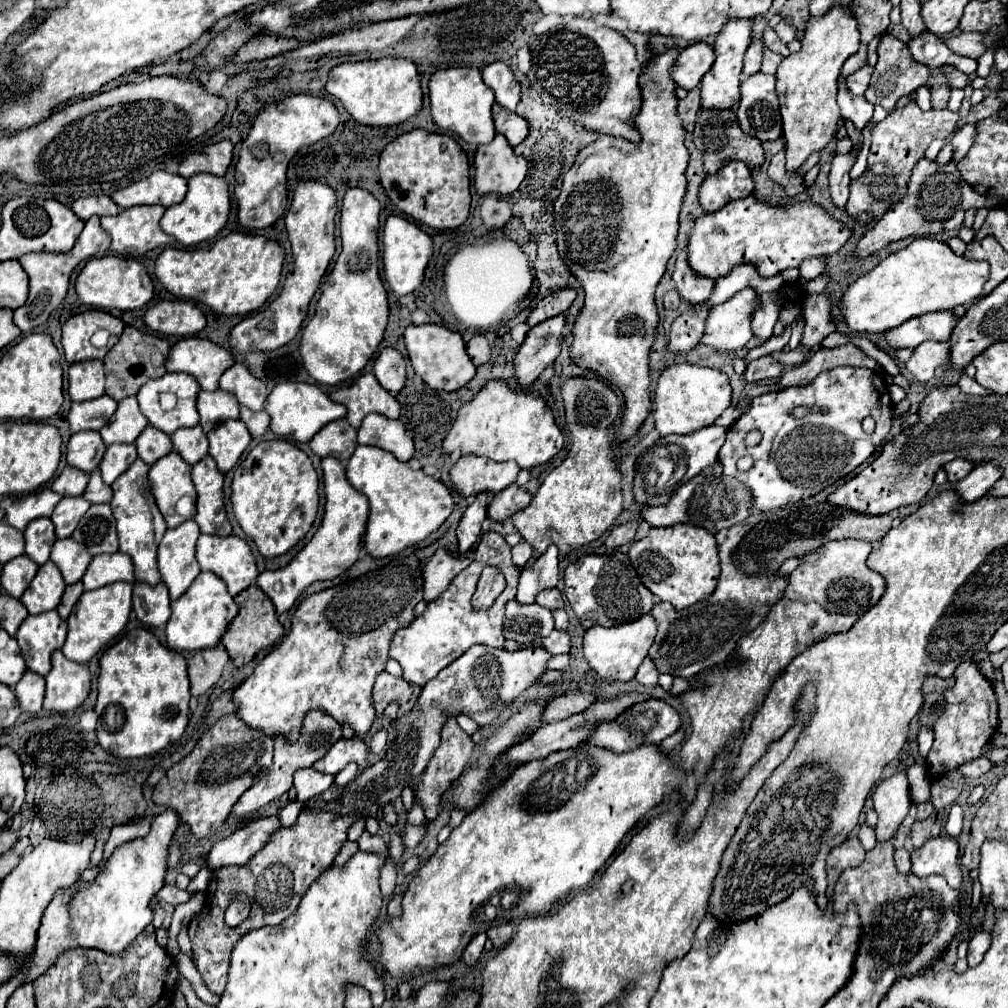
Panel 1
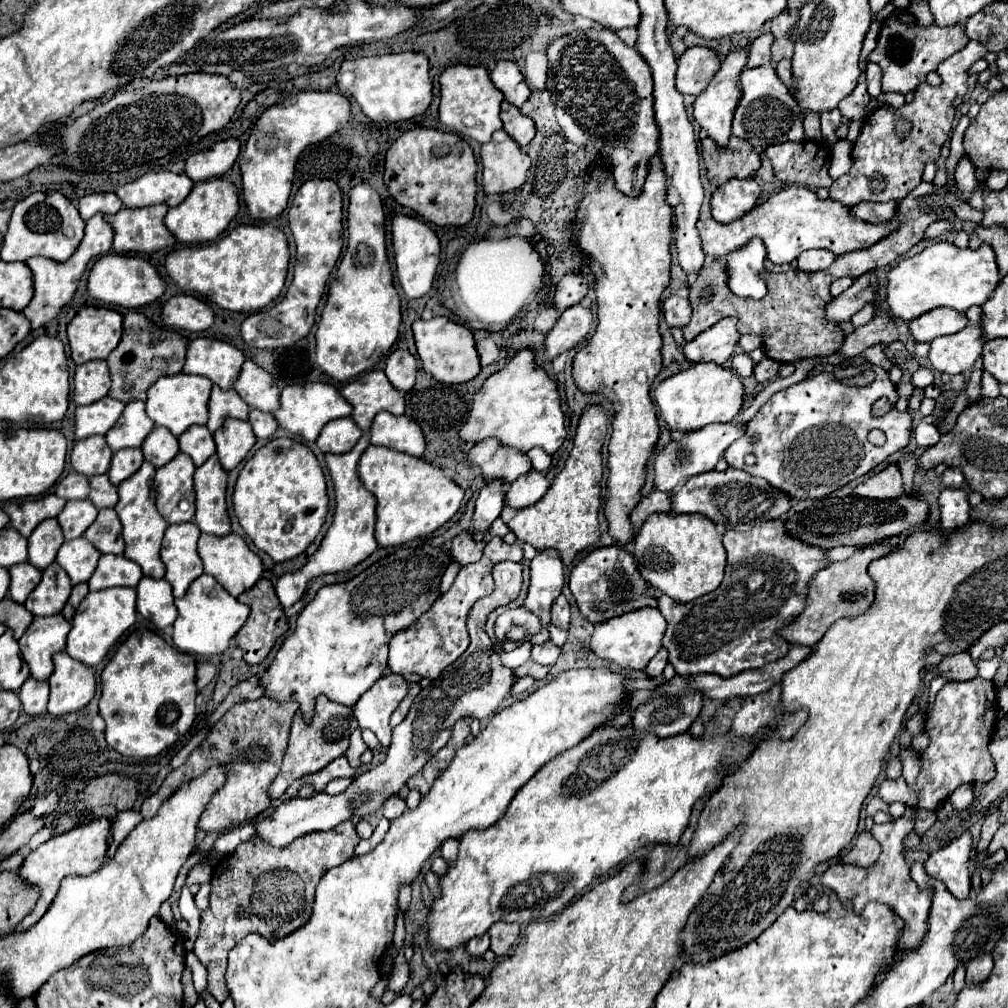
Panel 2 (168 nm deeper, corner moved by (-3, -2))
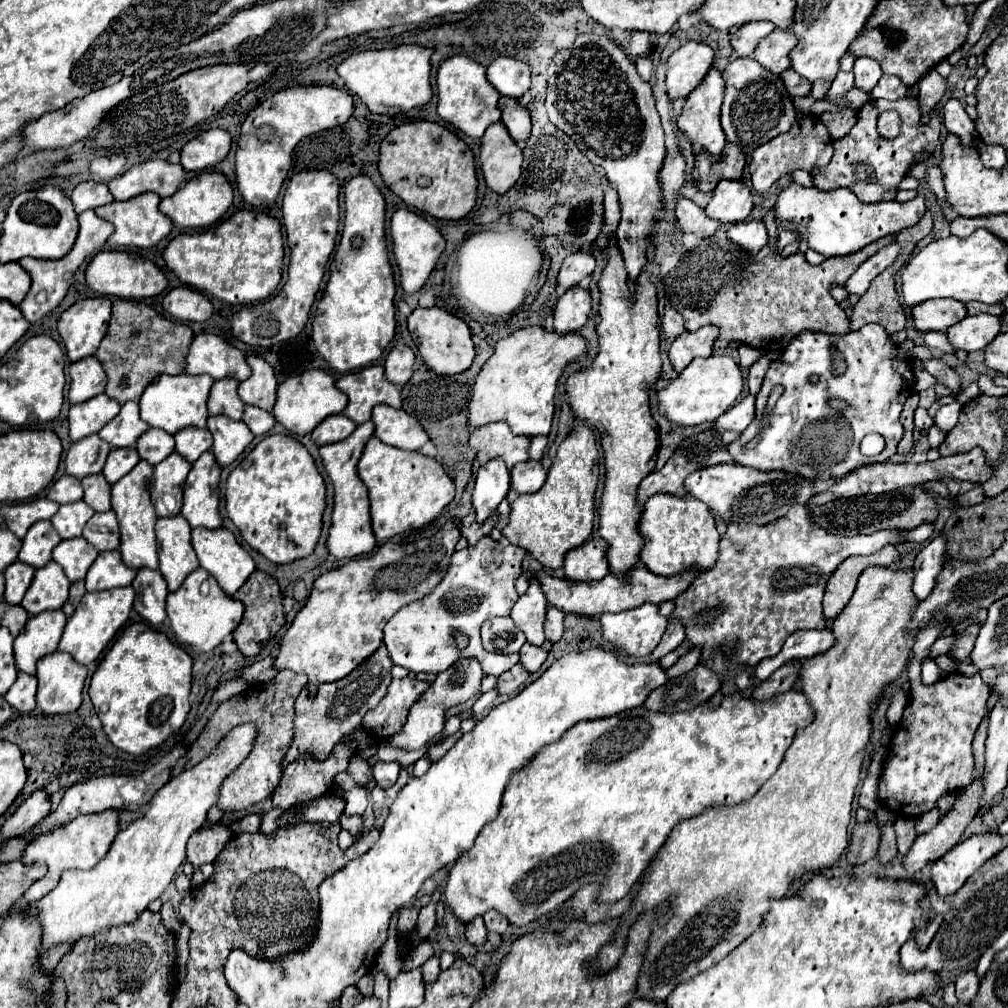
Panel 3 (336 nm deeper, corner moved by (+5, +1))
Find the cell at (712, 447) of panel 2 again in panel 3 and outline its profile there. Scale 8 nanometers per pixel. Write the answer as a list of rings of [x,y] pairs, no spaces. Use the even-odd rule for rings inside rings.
[[[748,394],[740,404],[736,404],[734,408],[730,408],[724,416],[720,416],[716,420],[716,430],[736,430],[736,432],[744,432],[748,428],[748,424],[754,420],[754,396]]]

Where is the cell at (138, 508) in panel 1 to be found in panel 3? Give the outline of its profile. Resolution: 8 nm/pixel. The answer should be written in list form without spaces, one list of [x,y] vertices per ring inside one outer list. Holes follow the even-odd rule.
[[[140,460],[128,476],[120,478],[112,486],[112,510],[116,512],[118,524],[120,524],[120,554],[126,566],[138,570],[138,568],[158,568],[158,548],[156,548],[156,536],[154,536],[154,524],[156,524],[156,512],[150,500],[150,486],[148,476],[152,476],[154,466]]]

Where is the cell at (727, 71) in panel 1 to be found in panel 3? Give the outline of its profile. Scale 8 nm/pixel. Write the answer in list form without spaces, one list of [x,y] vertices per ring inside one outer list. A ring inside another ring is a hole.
[[[710,68],[706,78],[702,80],[702,84],[686,98],[684,110],[676,122],[678,130],[688,138],[690,144],[700,144],[714,158],[722,156],[722,150],[726,144],[726,136],[722,132],[722,126],[720,126],[720,106],[722,106],[722,98],[724,98],[724,86],[726,84],[722,80],[722,72],[716,68]]]

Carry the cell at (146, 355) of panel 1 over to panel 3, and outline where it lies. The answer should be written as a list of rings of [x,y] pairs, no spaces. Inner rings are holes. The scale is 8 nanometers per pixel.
[[[114,300],[112,304],[112,318],[108,322],[108,332],[104,336],[104,340],[100,342],[100,348],[96,350],[96,358],[100,360],[106,376],[108,376],[108,384],[106,384],[106,394],[110,398],[114,398],[118,404],[124,402],[138,402],[144,388],[158,378],[160,374],[182,374],[184,372],[184,364],[186,364],[186,354],[190,348],[190,342],[194,338],[192,328],[186,324],[176,324],[168,318],[164,318],[162,314],[158,314],[154,308],[150,308],[144,302],[136,302],[136,300]]]

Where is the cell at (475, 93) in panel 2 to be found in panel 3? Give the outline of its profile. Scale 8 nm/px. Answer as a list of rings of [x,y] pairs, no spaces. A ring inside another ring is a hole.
[[[464,54],[452,56],[440,64],[436,82],[438,82],[438,108],[436,108],[438,116],[456,130],[472,138],[482,138],[490,124],[500,122],[498,110],[500,94],[486,80],[486,68],[482,64],[474,62]]]

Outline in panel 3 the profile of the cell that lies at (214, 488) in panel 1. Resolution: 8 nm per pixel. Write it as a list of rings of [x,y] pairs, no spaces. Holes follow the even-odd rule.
[[[204,452],[194,464],[184,484],[184,504],[182,514],[192,528],[220,528],[222,516],[218,510],[220,504],[220,466],[214,460],[214,454]]]

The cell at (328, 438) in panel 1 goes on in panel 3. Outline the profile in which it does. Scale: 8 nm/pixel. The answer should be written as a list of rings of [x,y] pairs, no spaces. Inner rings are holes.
[[[336,414],[336,416],[328,416],[328,420],[322,420],[314,430],[312,430],[312,442],[318,446],[324,444],[334,444],[340,442],[344,438],[348,438],[356,428],[356,422],[348,420],[348,416],[344,414]]]

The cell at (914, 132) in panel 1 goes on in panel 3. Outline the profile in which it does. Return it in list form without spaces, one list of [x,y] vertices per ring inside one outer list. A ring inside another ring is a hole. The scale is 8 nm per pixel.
[[[902,98],[896,102],[890,100],[870,100],[858,112],[858,122],[840,140],[834,140],[834,156],[828,166],[818,168],[812,174],[812,182],[820,190],[834,190],[834,188],[848,188],[852,190],[862,202],[876,202],[876,200],[894,200],[900,180],[908,174],[908,168],[914,164],[914,156],[922,150],[934,152],[940,136],[940,116],[938,110],[932,110],[930,122],[920,122],[920,108],[916,98]],[[896,110],[902,118],[900,134],[896,138],[882,138],[876,130],[876,120],[880,112]]]

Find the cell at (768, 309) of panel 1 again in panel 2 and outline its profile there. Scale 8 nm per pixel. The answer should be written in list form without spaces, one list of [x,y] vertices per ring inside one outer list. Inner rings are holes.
[[[742,335],[742,339],[740,339],[740,347],[742,347],[742,351],[744,353],[750,353],[750,351],[754,351],[754,349],[758,349],[758,347],[762,347],[764,345],[764,335]]]

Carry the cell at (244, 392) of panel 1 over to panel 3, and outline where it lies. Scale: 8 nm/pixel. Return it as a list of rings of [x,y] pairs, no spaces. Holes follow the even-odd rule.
[[[248,356],[248,364],[252,368],[252,376],[240,382],[238,394],[244,404],[252,404],[270,412],[276,402],[276,386],[278,386],[274,368],[260,356]]]

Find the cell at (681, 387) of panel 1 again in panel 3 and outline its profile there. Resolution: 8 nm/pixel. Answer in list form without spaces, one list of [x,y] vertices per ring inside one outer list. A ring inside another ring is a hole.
[[[708,356],[694,358],[676,380],[672,380],[660,392],[660,410],[664,416],[682,426],[696,426],[702,422],[714,422],[728,408],[734,406],[734,400],[740,396],[744,378],[740,366],[730,356]]]

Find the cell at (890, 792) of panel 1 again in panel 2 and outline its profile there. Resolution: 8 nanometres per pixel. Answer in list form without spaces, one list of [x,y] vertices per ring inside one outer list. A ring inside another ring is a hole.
[[[974,677],[962,683],[946,683],[934,703],[932,715],[926,717],[926,731],[930,733],[930,745],[920,755],[922,767],[914,787],[908,787],[902,777],[885,779],[878,787],[878,797],[884,803],[902,802],[918,809],[940,807],[952,791],[962,783],[980,783],[995,777],[995,764],[988,750],[988,743],[994,735],[994,721],[986,723],[986,709],[997,708],[997,692],[992,681]]]

